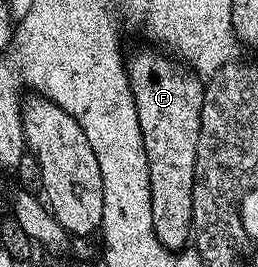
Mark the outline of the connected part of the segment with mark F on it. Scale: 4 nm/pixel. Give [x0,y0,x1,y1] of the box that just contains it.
[126,49,204,251]

